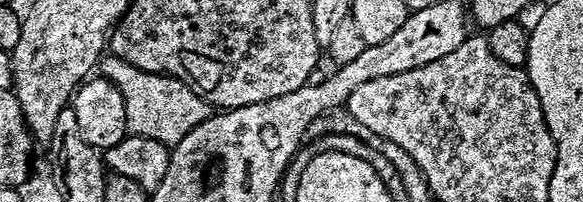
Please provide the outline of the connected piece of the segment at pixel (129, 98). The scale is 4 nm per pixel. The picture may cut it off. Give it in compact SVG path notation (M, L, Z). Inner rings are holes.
M106 57L99 66L100 73L119 88L127 116L125 124L129 134L138 134L144 138L154 138L166 144L176 144L187 136L198 124L210 117L211 107L196 90L176 78L167 78L164 74L148 74L135 68L122 58Z

